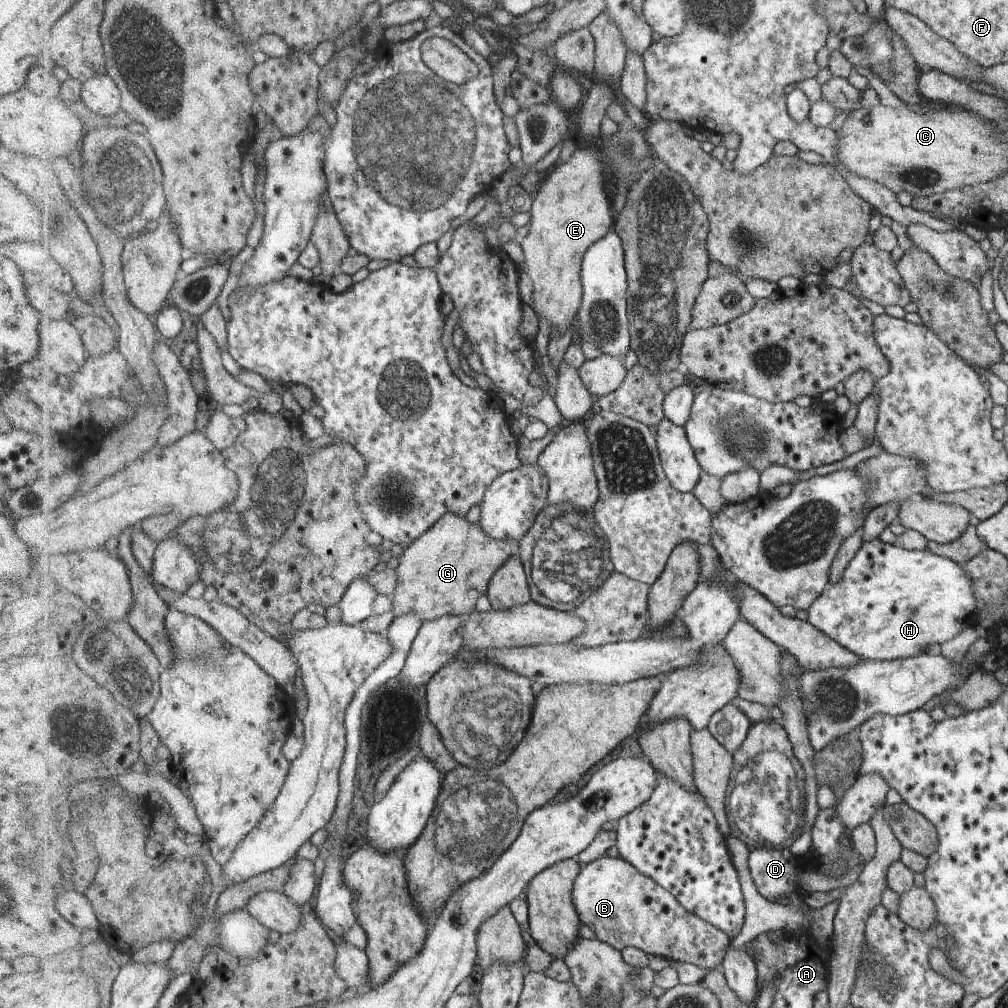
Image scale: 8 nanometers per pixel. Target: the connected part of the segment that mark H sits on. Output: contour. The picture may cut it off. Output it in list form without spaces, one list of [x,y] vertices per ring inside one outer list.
[[[875,539],[864,543],[843,578],[836,585],[829,585],[812,604],[808,621],[863,660],[907,659],[928,649],[935,650],[938,644],[953,638],[972,623],[980,610],[975,590],[968,573],[956,561],[934,555],[927,548],[907,550],[899,544],[890,545]]]

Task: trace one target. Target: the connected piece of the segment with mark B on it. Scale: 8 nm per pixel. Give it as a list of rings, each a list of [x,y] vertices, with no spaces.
[[[607,855],[582,867],[572,890],[573,902],[581,922],[587,925],[596,938],[613,945],[623,952],[627,947],[637,947],[647,954],[658,954],[670,961],[683,961],[701,968],[714,969],[723,964],[731,937],[717,925],[689,912],[672,892],[665,890],[656,880],[641,874],[641,871],[623,857]]]

